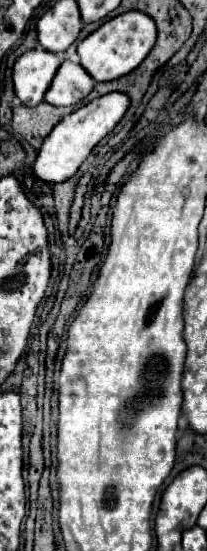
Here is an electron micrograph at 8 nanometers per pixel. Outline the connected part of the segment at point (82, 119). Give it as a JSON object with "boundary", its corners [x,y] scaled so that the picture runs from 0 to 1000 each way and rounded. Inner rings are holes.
{"boundary":[[[536,167],[488,178],[440,181],[430,189],[391,192],[382,200],[324,207],[237,240],[227,254],[208,254],[208,265],[188,269],[179,290],[159,298],[159,319],[208,330],[237,330],[237,334],[314,330],[324,323],[343,323],[372,312],[372,305],[401,298],[401,290],[440,279],[440,272],[478,261],[478,254],[507,250],[565,229],[565,221],[594,214],[614,196],[623,196],[623,178],[594,174],[585,167]]]}

